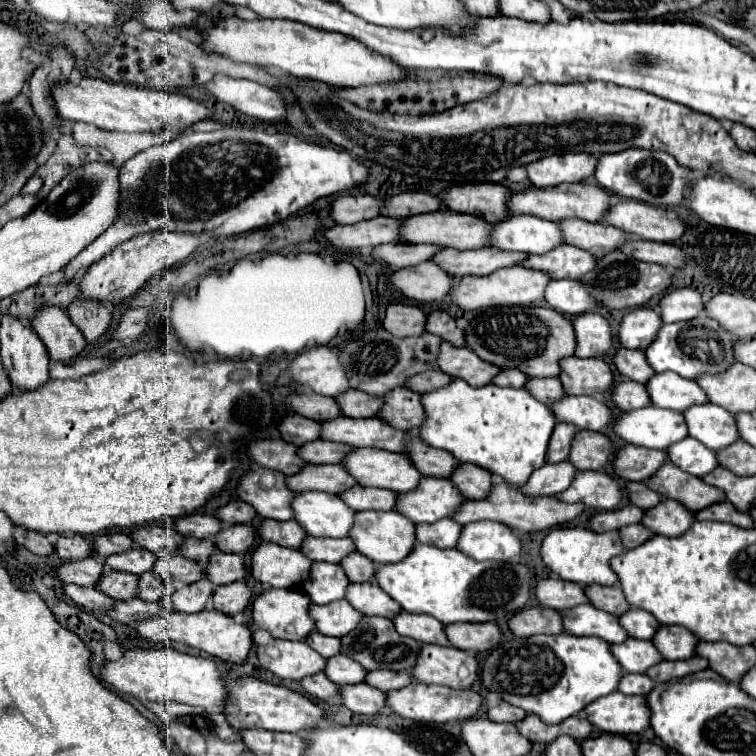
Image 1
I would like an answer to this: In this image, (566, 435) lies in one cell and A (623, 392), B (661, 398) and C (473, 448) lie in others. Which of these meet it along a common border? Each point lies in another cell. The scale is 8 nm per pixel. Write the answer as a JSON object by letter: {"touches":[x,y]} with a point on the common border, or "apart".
{"A":"apart","B":"apart","C":{"touches":[549,442]}}

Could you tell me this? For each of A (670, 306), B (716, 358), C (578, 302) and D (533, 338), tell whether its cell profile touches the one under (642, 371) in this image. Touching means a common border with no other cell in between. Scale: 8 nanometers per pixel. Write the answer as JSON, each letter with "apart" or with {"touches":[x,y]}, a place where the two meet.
{"A":"apart","B":{"touches":[649,362]},"C":"apart","D":"apart"}

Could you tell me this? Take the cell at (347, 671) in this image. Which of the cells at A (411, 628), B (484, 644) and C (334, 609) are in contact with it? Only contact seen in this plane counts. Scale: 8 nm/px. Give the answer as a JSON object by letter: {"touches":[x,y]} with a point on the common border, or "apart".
{"A":"apart","B":"apart","C":"apart"}

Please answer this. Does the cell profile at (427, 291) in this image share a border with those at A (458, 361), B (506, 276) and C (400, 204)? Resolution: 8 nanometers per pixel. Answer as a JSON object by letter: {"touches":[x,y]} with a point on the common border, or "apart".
{"A":"apart","B":{"touches":[453,288]},"C":"apart"}

